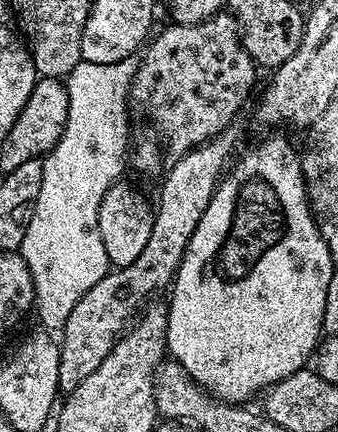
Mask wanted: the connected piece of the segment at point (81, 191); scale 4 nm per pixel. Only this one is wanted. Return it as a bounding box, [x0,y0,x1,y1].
[20,57,138,332]

